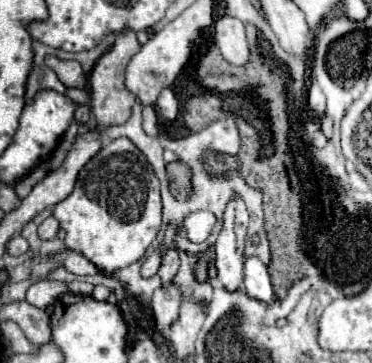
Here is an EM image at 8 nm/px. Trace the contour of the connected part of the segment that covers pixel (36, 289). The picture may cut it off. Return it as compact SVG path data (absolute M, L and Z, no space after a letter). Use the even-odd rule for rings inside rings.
M41 280L41 282L33 282L27 290L27 302L37 306L37 308L45 308L51 302L55 302L61 294L71 292L67 288L65 282L53 282L53 280Z

